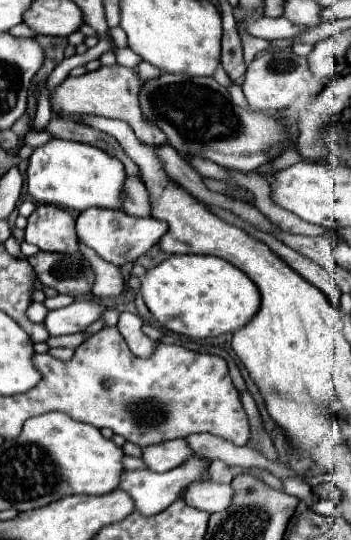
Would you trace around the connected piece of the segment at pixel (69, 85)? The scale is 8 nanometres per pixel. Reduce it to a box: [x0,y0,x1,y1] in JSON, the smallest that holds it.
[51,65,167,145]

